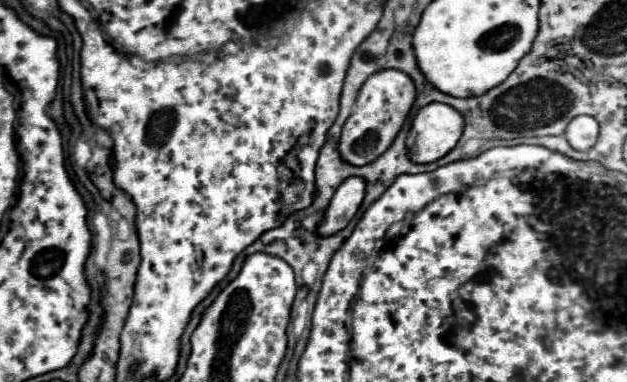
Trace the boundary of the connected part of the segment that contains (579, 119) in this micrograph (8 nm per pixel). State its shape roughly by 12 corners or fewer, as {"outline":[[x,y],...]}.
{"outline":[[576,116],[566,128],[574,150],[588,150],[598,140],[598,122]]}

